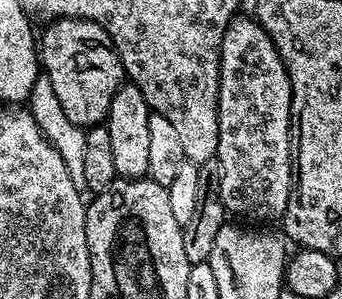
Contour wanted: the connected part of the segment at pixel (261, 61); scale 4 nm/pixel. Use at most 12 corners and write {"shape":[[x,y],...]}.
{"shape":[[254,17],[219,58],[224,212],[278,220],[293,182],[291,82]]}

